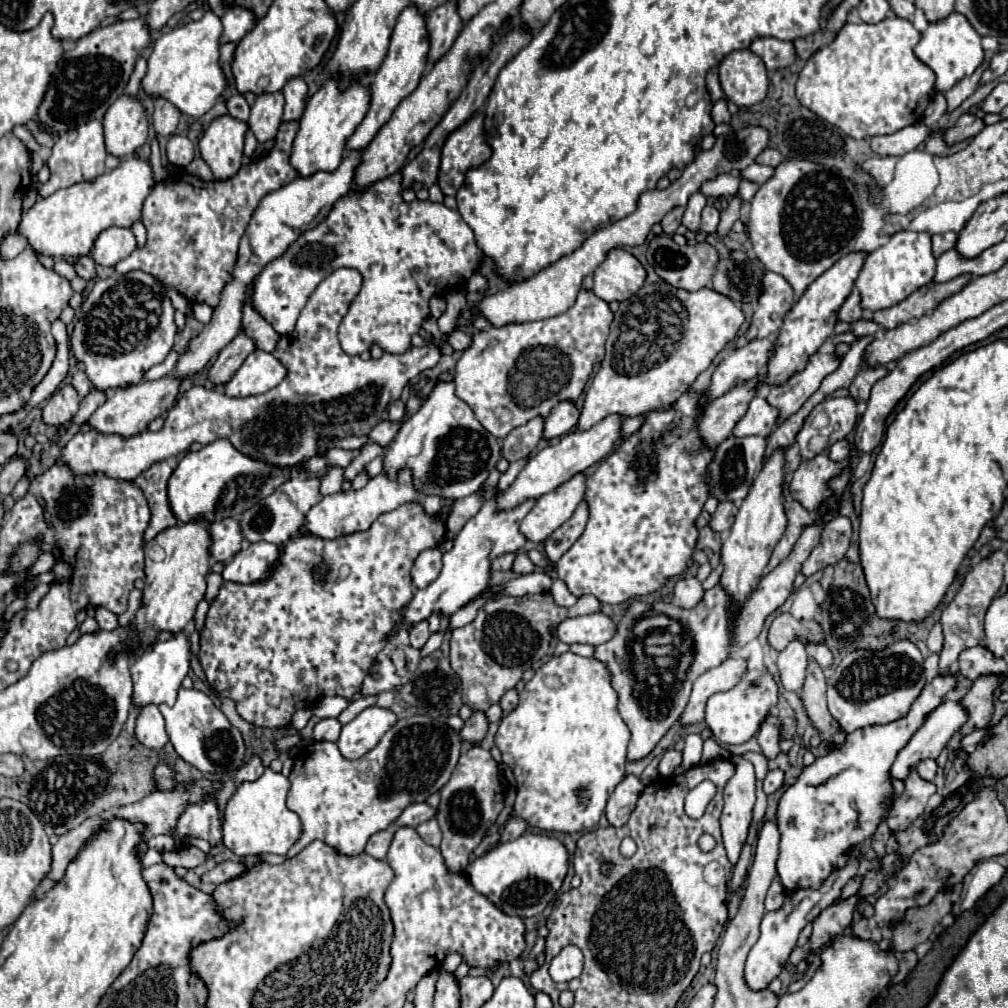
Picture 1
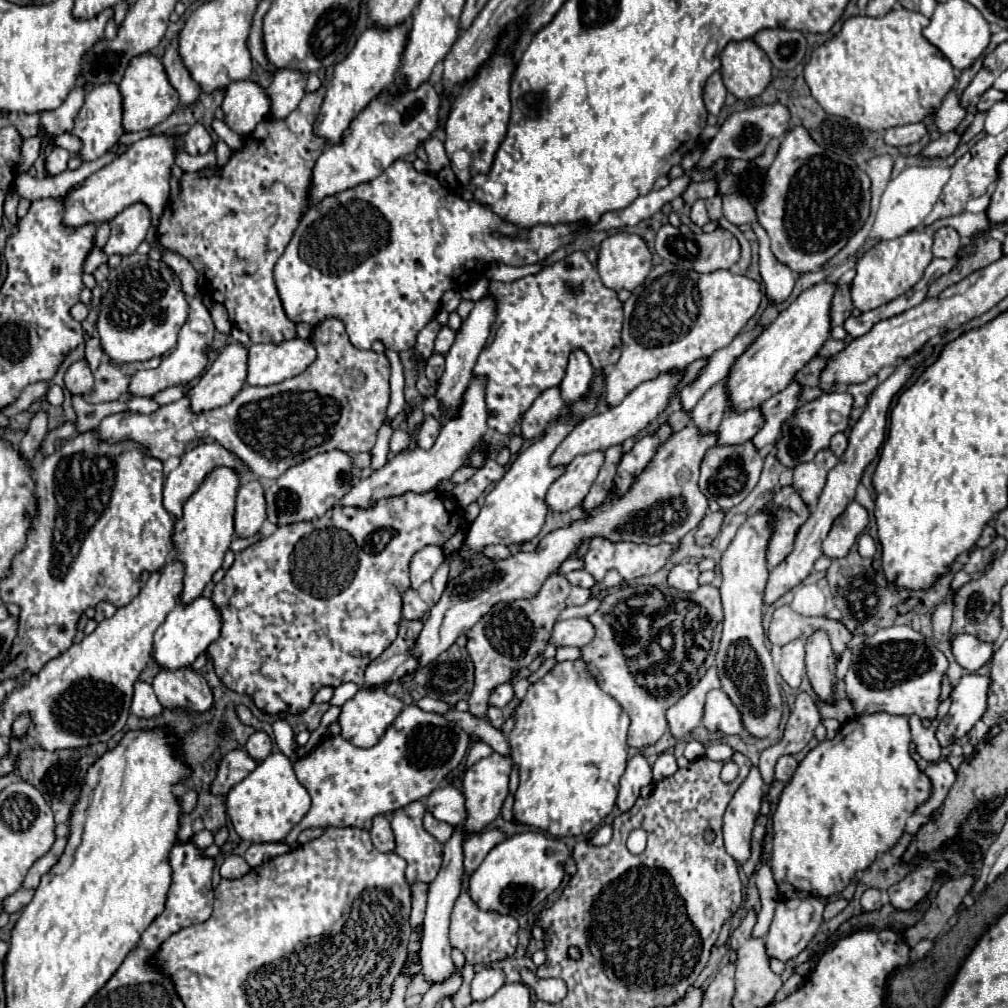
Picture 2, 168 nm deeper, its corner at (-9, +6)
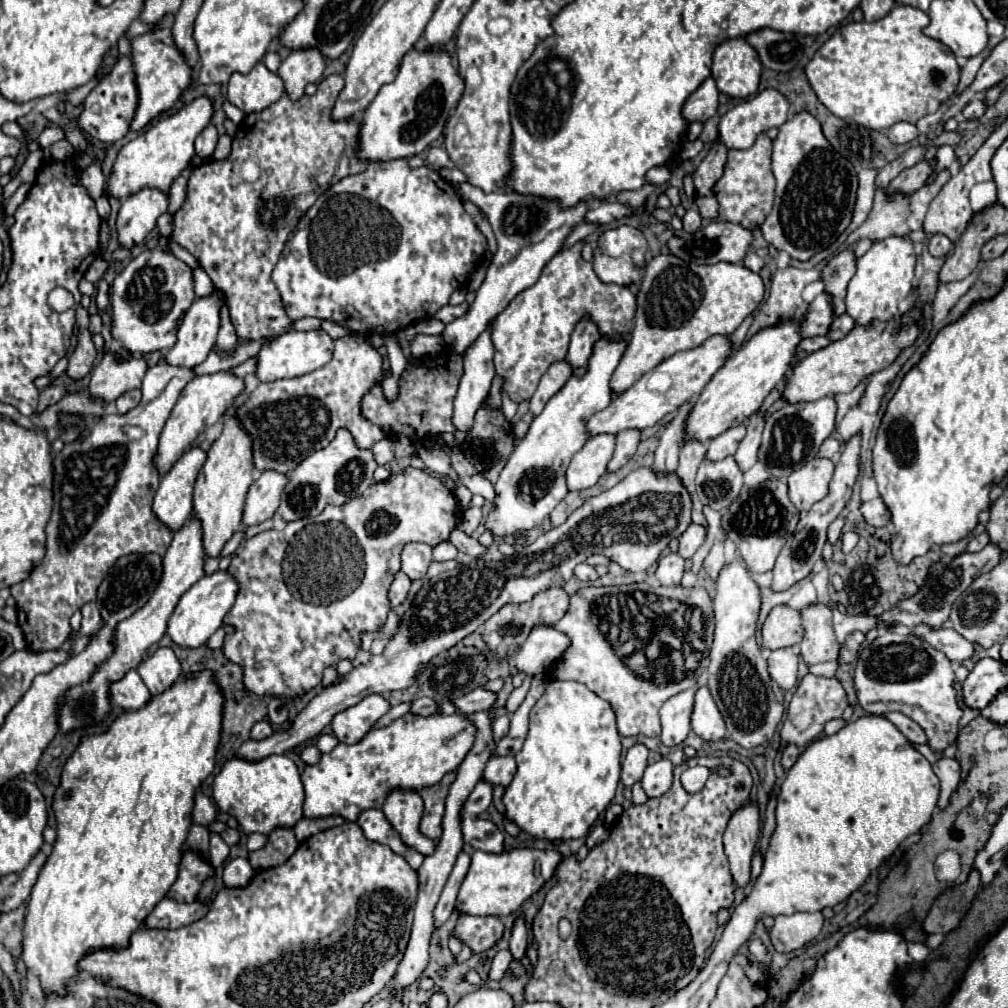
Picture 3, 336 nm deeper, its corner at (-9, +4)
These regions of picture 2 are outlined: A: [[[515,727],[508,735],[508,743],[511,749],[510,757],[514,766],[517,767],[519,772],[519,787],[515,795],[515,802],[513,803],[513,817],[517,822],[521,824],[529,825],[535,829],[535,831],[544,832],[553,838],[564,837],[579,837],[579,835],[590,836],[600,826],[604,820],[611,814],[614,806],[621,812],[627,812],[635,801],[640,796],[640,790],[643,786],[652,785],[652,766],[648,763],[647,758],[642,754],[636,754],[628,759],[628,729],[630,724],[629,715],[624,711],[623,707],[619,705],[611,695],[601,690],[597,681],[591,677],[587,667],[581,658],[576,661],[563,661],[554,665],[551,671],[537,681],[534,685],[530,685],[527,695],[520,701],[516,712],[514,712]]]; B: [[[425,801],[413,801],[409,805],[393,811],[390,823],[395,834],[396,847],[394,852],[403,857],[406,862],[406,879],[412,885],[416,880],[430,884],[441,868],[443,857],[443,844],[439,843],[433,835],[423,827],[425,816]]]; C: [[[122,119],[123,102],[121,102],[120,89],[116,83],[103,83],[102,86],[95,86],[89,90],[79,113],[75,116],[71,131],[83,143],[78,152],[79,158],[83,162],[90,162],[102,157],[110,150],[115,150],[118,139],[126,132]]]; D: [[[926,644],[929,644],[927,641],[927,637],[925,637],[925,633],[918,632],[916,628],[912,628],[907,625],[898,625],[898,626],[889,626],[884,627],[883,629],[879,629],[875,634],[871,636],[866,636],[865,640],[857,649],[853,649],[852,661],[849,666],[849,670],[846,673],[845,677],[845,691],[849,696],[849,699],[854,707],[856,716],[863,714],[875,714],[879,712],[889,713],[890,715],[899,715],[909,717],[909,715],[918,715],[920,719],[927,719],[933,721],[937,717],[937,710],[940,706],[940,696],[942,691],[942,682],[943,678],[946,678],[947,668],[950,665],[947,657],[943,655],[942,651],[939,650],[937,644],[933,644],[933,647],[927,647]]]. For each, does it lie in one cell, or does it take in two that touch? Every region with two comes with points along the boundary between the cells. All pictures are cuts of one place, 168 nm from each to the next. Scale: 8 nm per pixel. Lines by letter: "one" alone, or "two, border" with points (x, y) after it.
A: two, border (628, 759), (619, 779), (619, 787), (615, 799), (616, 804)
B: one
C: one
D: one

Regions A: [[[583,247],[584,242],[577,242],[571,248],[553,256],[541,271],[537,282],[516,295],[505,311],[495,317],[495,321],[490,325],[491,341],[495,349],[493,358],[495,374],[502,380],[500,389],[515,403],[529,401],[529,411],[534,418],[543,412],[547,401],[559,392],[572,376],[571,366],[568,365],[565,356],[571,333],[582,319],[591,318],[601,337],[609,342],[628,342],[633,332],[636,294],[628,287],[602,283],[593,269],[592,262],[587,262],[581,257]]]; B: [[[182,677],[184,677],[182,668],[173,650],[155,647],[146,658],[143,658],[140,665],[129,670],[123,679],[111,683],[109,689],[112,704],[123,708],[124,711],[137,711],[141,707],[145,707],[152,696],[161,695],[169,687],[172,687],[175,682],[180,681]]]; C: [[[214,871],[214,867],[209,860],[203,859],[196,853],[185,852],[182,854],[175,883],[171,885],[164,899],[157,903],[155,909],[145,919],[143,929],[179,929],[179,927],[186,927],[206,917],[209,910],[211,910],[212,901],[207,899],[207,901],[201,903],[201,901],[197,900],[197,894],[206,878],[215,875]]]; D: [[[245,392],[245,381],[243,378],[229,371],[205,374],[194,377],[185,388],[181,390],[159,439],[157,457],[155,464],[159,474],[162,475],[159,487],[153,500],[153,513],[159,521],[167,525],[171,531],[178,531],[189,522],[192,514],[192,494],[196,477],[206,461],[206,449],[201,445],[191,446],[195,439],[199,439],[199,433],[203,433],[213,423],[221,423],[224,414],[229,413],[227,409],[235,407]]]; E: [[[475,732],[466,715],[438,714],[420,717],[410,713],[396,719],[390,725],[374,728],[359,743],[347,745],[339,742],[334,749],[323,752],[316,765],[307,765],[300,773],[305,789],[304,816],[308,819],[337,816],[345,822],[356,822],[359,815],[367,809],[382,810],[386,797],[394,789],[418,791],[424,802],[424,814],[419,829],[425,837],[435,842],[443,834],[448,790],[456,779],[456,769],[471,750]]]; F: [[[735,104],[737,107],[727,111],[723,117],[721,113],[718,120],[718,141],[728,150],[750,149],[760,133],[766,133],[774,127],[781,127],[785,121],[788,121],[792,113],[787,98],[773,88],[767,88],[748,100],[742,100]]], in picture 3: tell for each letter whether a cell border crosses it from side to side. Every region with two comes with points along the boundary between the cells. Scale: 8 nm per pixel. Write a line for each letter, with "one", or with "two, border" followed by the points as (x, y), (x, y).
A: two, border (564, 360), (557, 360), (548, 367), (540, 377), (538, 385), (529, 400)
B: two, border (136, 668), (138, 675), (152, 695)
C: two, border (165, 896), (179, 901), (191, 901), (196, 898)
D: two, border (190, 445), (175, 461), (162, 476)
E: two, border (455, 772), (452, 770), (447, 772), (437, 782), (424, 787), (419, 792)
F: one

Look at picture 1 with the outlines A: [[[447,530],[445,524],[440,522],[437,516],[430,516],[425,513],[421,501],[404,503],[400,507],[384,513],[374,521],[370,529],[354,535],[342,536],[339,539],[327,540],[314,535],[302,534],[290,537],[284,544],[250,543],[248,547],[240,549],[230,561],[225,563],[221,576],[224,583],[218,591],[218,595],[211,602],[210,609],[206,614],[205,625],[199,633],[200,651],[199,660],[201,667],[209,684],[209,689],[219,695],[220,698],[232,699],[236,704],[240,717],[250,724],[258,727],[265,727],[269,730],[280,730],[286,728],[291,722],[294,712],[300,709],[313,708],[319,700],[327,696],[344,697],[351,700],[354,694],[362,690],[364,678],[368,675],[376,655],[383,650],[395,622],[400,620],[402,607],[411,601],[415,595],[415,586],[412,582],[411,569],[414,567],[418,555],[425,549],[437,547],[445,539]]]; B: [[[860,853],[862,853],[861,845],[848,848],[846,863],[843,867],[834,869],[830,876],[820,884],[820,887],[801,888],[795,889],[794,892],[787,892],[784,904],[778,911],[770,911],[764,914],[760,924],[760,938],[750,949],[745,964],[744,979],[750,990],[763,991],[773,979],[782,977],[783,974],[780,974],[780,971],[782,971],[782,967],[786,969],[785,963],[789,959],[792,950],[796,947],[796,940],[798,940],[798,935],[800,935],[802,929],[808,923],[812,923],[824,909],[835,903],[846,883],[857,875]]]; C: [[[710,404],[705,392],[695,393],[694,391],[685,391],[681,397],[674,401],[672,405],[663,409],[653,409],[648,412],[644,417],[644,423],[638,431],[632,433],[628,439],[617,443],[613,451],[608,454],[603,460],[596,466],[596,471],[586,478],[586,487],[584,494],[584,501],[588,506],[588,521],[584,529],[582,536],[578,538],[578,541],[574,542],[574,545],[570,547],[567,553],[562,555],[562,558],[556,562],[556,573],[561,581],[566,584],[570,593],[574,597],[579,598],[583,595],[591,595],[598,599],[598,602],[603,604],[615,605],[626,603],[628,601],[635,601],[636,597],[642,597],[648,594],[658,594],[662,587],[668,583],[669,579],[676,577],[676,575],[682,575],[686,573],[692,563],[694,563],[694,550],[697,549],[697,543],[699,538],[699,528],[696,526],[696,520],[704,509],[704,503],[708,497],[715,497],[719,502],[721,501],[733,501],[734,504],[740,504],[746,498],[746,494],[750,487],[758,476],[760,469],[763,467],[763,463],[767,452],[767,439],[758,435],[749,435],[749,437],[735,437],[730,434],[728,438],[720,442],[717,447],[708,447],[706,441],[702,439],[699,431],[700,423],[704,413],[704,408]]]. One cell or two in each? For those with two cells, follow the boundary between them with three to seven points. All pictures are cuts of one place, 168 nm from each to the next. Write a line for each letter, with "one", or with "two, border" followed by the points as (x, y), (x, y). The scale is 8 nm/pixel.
A: two, border (283, 544), (281, 556), (277, 564), (264, 581), (239, 583), (227, 580), (225, 582)
B: one
C: two, border (715, 448), (714, 457), (708, 465), (707, 479), (711, 495)

